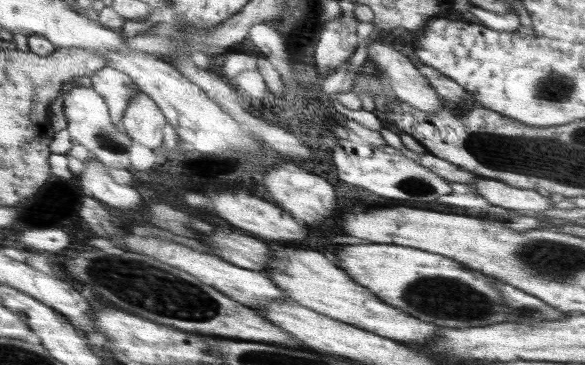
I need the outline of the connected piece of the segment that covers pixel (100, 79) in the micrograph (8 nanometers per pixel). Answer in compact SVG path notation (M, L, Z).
M104 66L100 70L92 73L90 78L96 92L98 92L102 98L105 98L109 108L110 118L115 125L118 124L124 116L129 102L132 101L137 94L142 94L137 83L130 78L130 75L122 70Z

